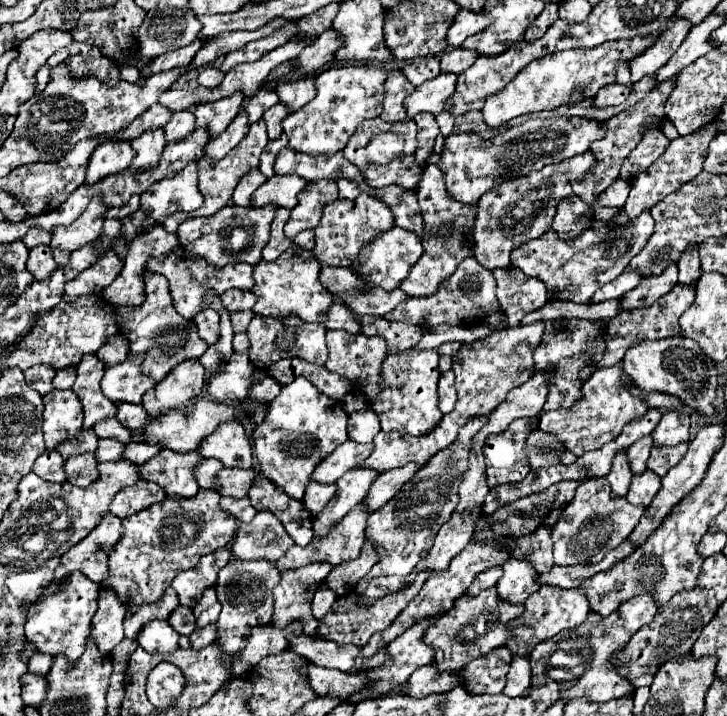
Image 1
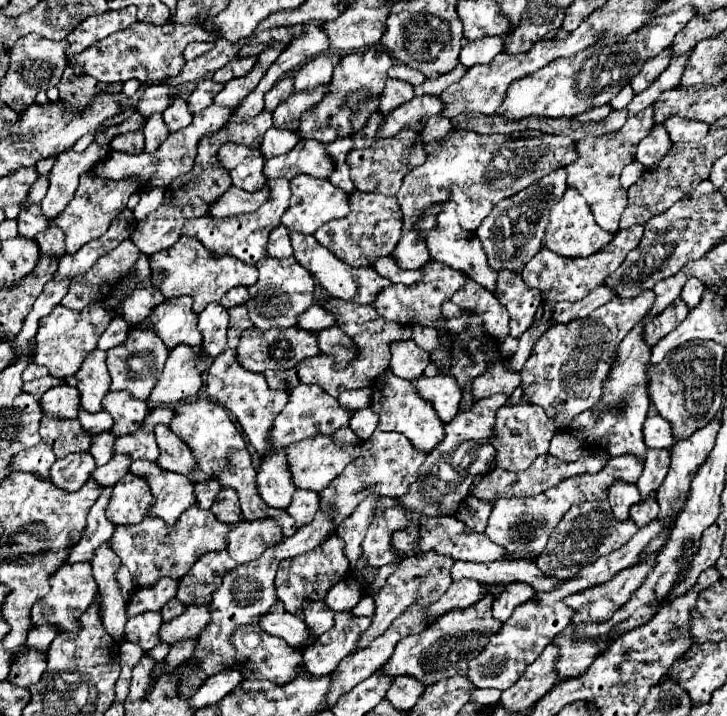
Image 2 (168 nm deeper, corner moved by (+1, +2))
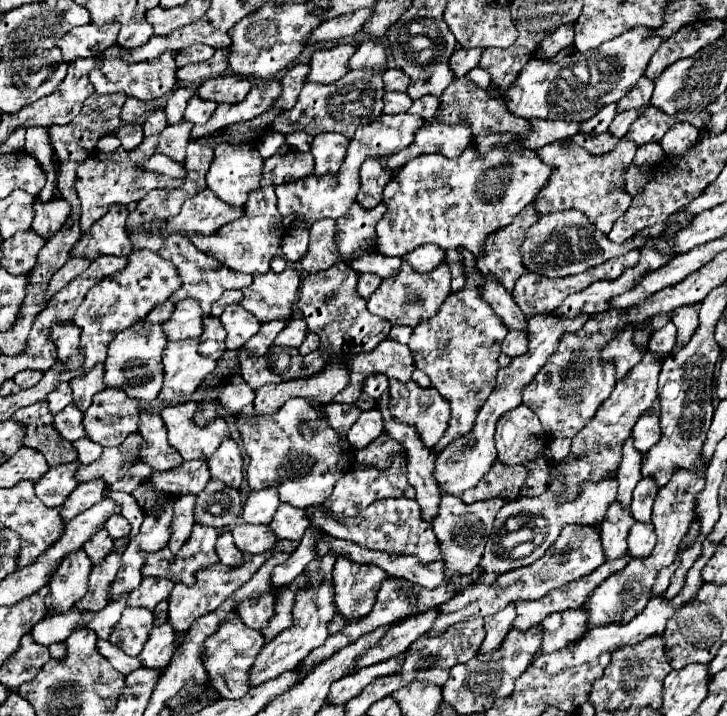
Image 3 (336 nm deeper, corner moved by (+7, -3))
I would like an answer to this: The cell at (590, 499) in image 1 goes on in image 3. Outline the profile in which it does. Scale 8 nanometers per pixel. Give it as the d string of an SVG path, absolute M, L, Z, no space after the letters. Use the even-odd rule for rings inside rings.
M567 525L567 529L561 531L561 535L553 543L553 547L549 547L545 551L545 557L537 559L533 565L521 567L521 569L513 569L509 573L503 573L501 577L497 577L497 581L493 585L481 585L481 583L469 585L461 593L457 593L455 597L451 597L445 605L439 605L441 613L435 619L435 625L431 627L429 635L441 635L449 625L459 623L459 621L467 619L469 615L483 615L483 617L487 617L491 613L497 613L499 609L503 609L511 601L541 599L551 589L563 587L569 581L575 581L577 577L589 575L593 569L597 569L605 561L607 561L607 557L605 557L605 549L601 549L599 527L593 529L591 525L585 525L585 527Z

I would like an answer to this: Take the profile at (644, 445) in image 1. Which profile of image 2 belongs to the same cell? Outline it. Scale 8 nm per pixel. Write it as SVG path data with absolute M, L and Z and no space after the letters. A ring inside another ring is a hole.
M621 456L621 458L609 460L599 474L583 474L583 476L567 478L567 480L559 482L555 488L549 488L547 492L543 492L539 496L497 500L495 508L491 512L489 524L487 524L487 536L489 536L491 542L499 544L505 550L507 556L511 556L515 560L535 558L543 552L551 530L559 524L563 514L573 504L579 504L579 502L585 502L585 500L605 500L607 490L609 490L609 486L613 486L613 482L623 480L623 482L635 484L641 468L643 468L643 464L639 464L635 460L635 456Z

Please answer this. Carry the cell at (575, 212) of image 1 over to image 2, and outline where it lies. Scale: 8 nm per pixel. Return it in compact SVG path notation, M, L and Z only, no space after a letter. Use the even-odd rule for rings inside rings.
M567 188L563 198L551 208L543 248L551 250L563 258L579 258L579 256L591 256L591 254L599 252L601 248L605 248L611 242L611 238L613 238L611 232L605 232L603 228L599 228L595 224L591 210L589 210L587 202L583 200L583 196L579 192L575 192L573 188Z

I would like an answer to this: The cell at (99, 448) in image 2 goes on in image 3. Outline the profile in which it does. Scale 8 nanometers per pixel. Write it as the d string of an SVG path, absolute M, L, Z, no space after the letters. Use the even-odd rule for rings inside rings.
M87 437L75 441L73 445L75 445L75 449L77 449L77 453L79 453L79 461L81 461L83 465L89 465L89 463L97 461L97 459L101 457L101 451L103 451L101 445L97 445L95 441L89 441Z

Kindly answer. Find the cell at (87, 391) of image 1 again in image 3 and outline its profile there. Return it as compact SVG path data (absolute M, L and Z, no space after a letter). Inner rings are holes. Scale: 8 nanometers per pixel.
M97 363L89 373L73 377L69 381L69 385L73 389L73 403L77 405L77 409L87 411L91 401L93 401L93 395L105 389L105 385L103 385L103 363Z

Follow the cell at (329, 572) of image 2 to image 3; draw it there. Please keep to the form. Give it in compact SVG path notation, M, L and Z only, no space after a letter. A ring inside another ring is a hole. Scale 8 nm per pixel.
M327 553L325 557L313 559L305 567L305 573L313 573L313 571L323 573L321 585L309 585L309 589L301 589L301 593L297 593L297 599L293 605L293 625L289 629L281 631L273 641L269 641L261 649L259 657L255 659L255 665L251 667L251 683L253 685L261 685L261 683L285 673L287 669L297 667L309 655L309 651L313 651L315 647L325 643L325 639L329 637L327 623L337 613L337 609L333 609L333 577L331 577L333 565L335 565L335 557L331 553Z

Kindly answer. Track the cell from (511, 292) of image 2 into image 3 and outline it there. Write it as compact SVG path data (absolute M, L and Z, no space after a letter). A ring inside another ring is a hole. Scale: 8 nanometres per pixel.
M511 329L505 337L505 341L501 343L501 349L505 355L509 357L517 357L517 355L523 355L525 349L527 349L527 333L521 333L521 331L515 331Z

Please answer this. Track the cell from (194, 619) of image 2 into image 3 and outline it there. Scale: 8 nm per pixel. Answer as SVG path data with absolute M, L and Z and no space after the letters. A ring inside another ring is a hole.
M169 623L155 627L149 633L149 641L145 643L145 647L139 655L139 659L143 661L143 667L165 669L165 665L169 665L169 661L171 661L175 639L177 639L177 631Z

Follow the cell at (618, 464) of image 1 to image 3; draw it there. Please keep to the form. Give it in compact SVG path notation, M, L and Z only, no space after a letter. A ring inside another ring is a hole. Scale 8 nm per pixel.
M613 501L601 523L601 543L609 559L619 559L627 551L627 533L633 525L629 509L621 509L619 501Z

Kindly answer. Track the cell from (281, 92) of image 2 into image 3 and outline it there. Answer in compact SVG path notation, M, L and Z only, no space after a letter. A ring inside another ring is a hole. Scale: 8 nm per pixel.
M299 63L295 67L291 67L285 77L281 79L281 97L277 97L277 101L271 105L275 109L291 109L297 101L297 95L305 83L305 77L309 73L309 65L307 63Z

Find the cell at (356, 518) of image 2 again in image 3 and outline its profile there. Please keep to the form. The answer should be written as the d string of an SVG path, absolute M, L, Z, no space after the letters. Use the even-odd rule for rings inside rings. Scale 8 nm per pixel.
M337 557L333 569L337 613L345 615L347 619L365 617L377 599L383 579L387 579L383 569L365 567L349 561L347 557Z

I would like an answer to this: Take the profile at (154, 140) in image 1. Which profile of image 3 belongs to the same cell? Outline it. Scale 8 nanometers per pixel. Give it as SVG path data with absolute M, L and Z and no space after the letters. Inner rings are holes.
M157 109L157 111L155 111L155 113L151 113L151 115L147 117L147 121L143 123L143 131L145 131L145 137L161 133L161 129L165 129L165 125L167 125L167 119L165 119L165 111L163 111L163 109Z

